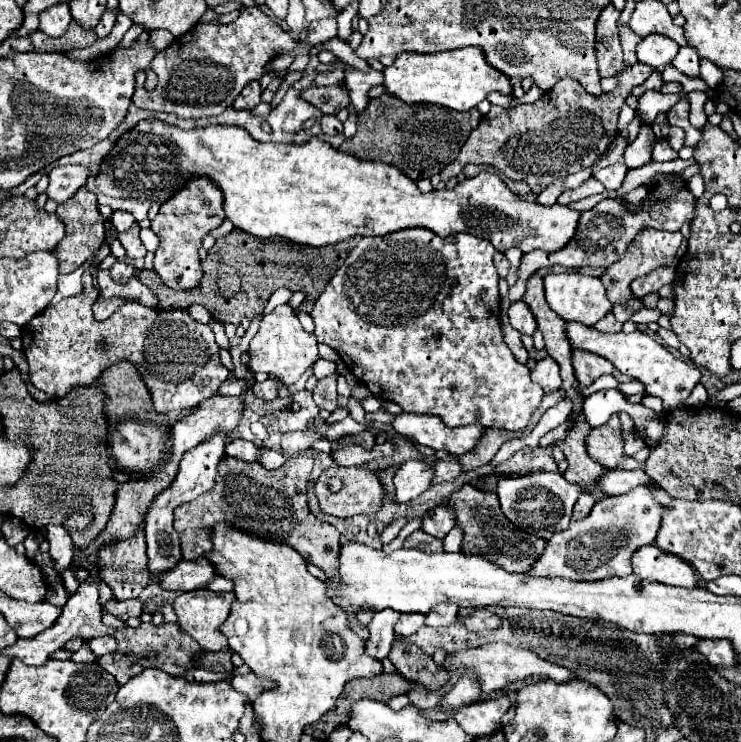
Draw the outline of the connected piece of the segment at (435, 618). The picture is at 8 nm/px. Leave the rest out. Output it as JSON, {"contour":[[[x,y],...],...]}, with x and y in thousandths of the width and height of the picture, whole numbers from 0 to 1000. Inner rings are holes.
{"contour":[[[592,814],[576,827],[574,841],[584,844],[584,846],[603,846],[617,838],[617,825],[619,825],[619,819],[611,814]]]}

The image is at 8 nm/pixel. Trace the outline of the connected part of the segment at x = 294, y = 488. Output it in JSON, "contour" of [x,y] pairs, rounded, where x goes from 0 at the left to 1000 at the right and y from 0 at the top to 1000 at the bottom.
{"contour":[[[401,612],[385,620],[374,633],[358,633],[350,623],[325,623],[314,615],[301,615],[293,628],[293,644],[287,660],[271,666],[260,677],[244,679],[236,687],[236,714],[244,722],[244,744],[250,755],[279,749],[287,741],[287,709],[293,704],[309,704],[320,714],[331,714],[358,730],[374,730],[401,741],[412,757],[430,763],[455,779],[455,752],[460,747],[457,717],[452,709],[428,701],[414,682],[417,642],[422,633],[422,617]]]}

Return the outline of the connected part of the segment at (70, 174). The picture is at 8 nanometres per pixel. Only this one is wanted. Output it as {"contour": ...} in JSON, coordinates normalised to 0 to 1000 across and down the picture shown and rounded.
{"contour":[[[77,224],[66,232],[66,251],[61,261],[66,270],[85,275],[115,248],[117,237],[120,229],[115,224]]]}

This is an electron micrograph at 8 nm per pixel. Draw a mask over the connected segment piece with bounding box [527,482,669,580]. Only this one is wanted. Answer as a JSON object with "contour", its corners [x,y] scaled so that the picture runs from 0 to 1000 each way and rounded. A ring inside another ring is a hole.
{"contour":[[[884,650],[865,652],[849,666],[819,668],[803,677],[795,695],[771,704],[765,714],[752,717],[744,728],[738,728],[735,744],[711,774],[768,782],[814,782],[822,776],[849,776],[852,749],[860,739],[884,730],[895,690],[903,687],[889,674],[881,674],[884,660],[892,660],[892,655]]]}

